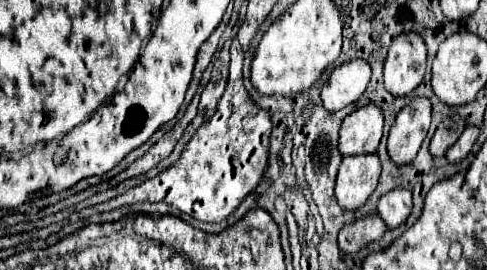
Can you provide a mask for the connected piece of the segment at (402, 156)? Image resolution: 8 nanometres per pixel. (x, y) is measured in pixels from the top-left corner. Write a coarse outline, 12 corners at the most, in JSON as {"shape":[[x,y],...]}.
{"shape":[[415,97],[391,125],[387,151],[415,159],[431,123],[431,101]]}

